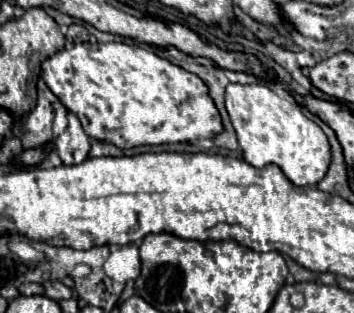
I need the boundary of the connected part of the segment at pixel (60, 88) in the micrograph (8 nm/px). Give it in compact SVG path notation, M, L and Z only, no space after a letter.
M82 43L72 49L62 49L42 63L42 79L50 91L72 111L88 137L106 141L118 149L132 149L140 145L188 143L196 139L212 139L222 133L222 117L208 93L206 83L194 73L170 63L168 59L128 43Z

